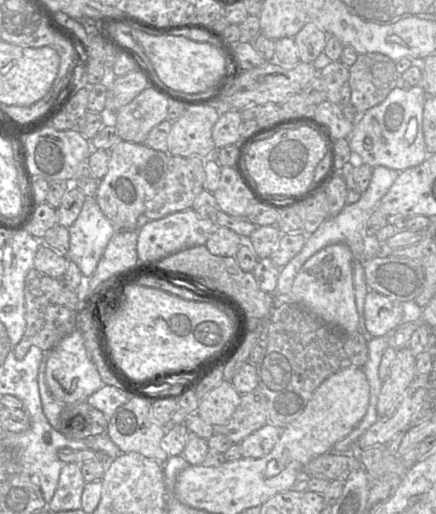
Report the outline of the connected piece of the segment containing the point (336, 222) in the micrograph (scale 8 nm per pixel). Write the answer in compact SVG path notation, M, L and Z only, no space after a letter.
M376 166L372 168L371 181L368 188L361 194L360 199L356 203L346 204L338 215L328 217L312 234L306 236L301 251L279 271L276 292L274 294L277 301L289 298L294 278L303 264L311 256L328 245L337 243L347 245L353 254L353 258L360 262L366 262L381 252L381 242L378 241L375 235L368 235L366 233L366 223L371 213L378 207L383 196L389 191L390 187L399 176L399 173L400 172L397 172L396 170L384 166Z

